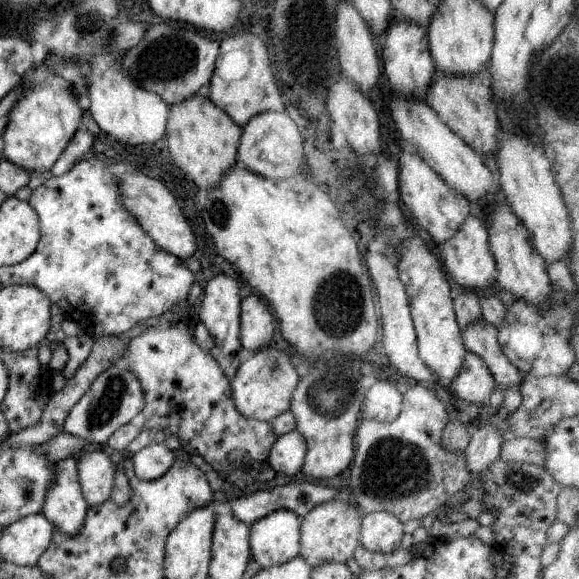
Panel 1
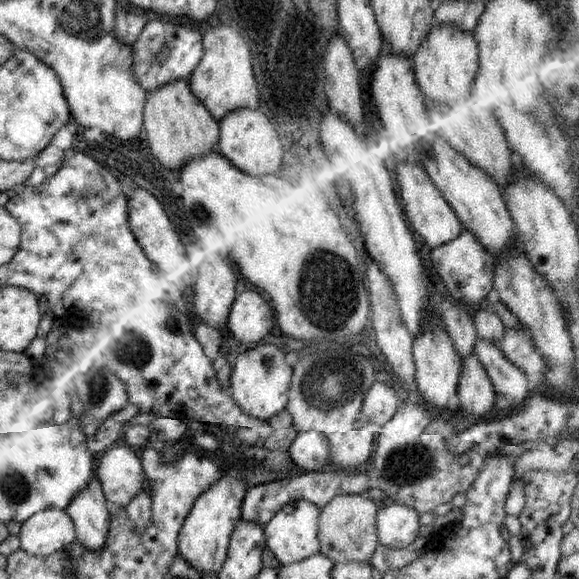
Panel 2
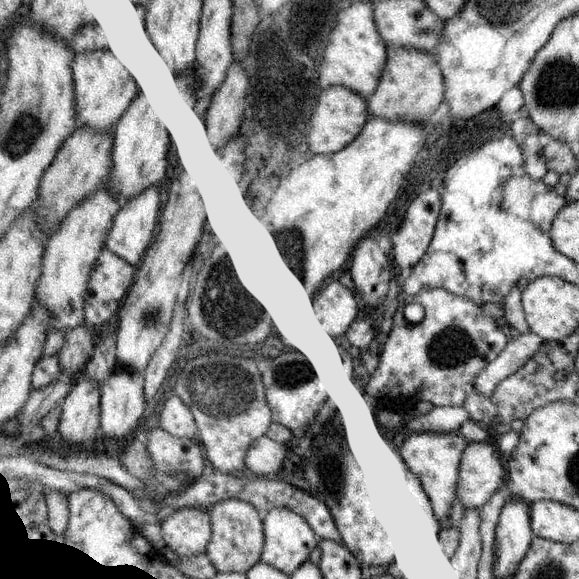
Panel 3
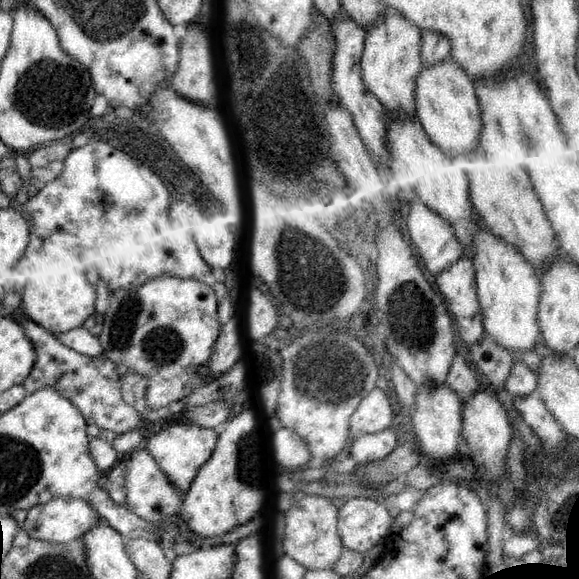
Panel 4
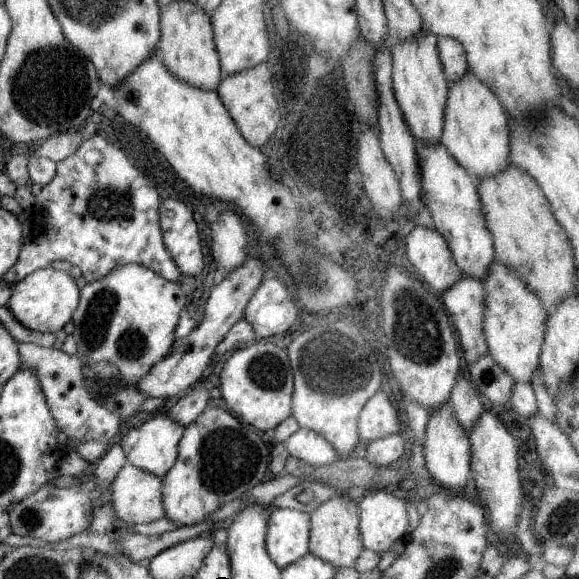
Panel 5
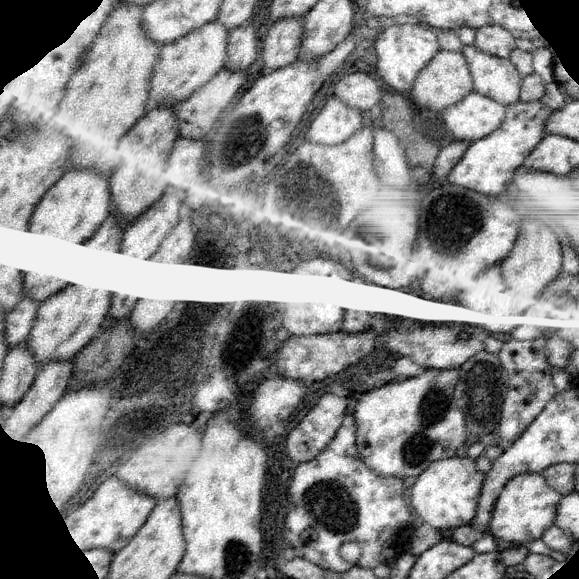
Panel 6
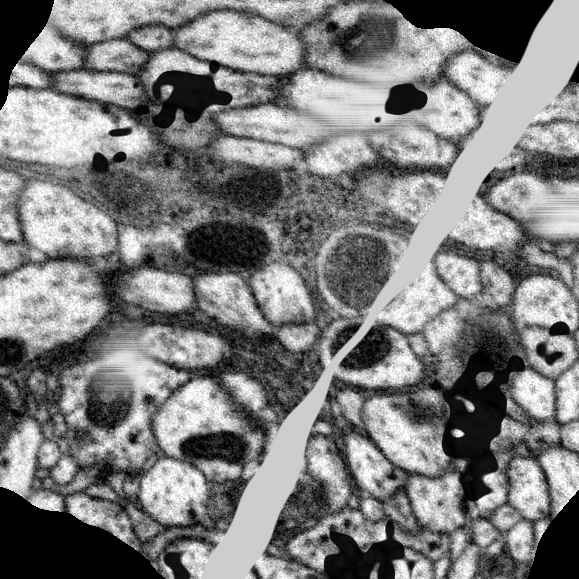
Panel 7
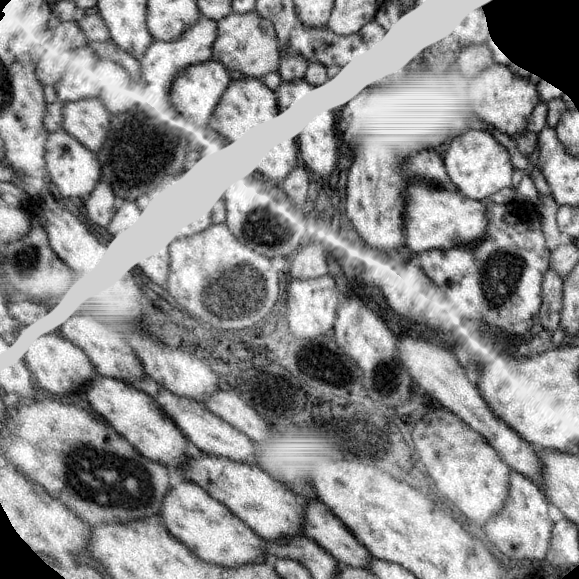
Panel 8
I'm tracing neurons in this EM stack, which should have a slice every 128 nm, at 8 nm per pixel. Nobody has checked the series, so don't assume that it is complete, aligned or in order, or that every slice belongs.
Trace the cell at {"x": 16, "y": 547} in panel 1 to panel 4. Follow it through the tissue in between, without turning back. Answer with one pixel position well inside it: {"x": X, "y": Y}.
{"x": 62, "y": 521}

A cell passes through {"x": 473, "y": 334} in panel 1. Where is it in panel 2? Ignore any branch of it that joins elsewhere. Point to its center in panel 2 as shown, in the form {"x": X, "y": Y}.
{"x": 507, "y": 380}

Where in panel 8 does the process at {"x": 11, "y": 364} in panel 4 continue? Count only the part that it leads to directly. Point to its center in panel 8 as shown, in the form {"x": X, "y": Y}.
{"x": 505, "y": 100}

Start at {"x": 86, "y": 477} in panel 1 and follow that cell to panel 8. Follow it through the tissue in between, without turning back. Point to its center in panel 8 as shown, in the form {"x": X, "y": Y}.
{"x": 247, "y": 42}

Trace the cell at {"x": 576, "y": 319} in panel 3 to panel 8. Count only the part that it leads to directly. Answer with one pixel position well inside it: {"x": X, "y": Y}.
{"x": 477, "y": 162}

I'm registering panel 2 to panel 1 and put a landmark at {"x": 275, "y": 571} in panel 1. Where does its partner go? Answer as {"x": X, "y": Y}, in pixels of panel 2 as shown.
{"x": 291, "y": 568}

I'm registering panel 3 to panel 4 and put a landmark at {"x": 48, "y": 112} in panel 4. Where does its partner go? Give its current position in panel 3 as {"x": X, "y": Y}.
{"x": 559, "y": 98}

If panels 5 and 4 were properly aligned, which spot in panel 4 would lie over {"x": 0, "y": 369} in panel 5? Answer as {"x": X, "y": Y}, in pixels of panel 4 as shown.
{"x": 22, "y": 365}

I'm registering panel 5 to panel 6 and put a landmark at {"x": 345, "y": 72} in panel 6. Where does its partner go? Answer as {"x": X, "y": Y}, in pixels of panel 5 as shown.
{"x": 404, "y": 456}

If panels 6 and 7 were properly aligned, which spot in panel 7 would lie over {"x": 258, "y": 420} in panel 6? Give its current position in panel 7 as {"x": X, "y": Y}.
{"x": 158, "y": 297}

